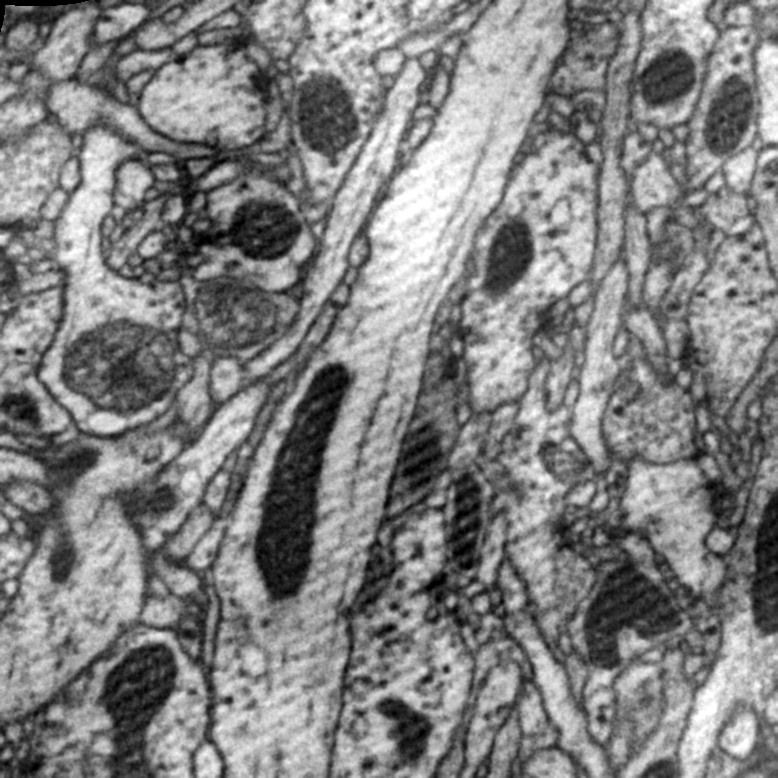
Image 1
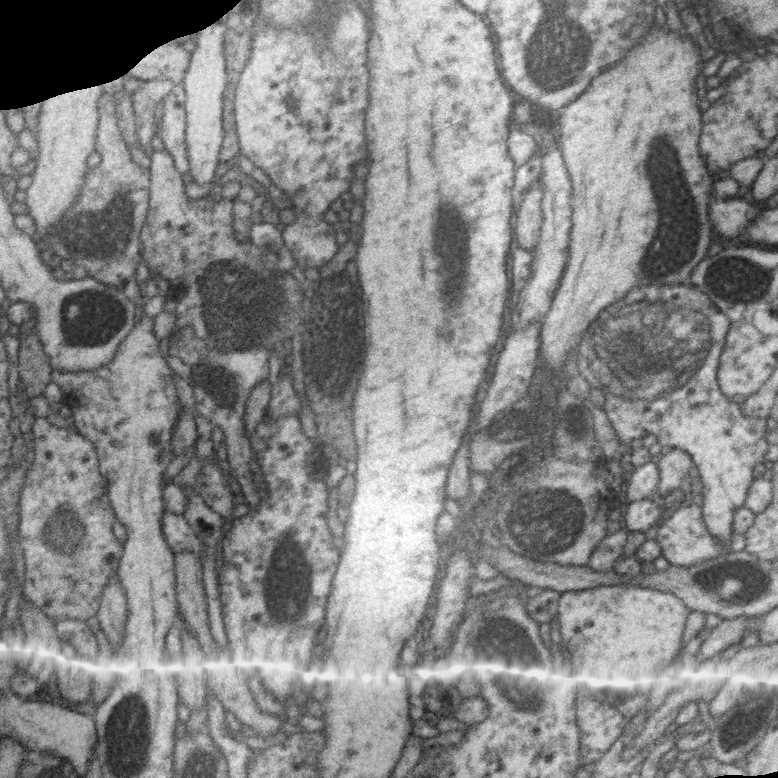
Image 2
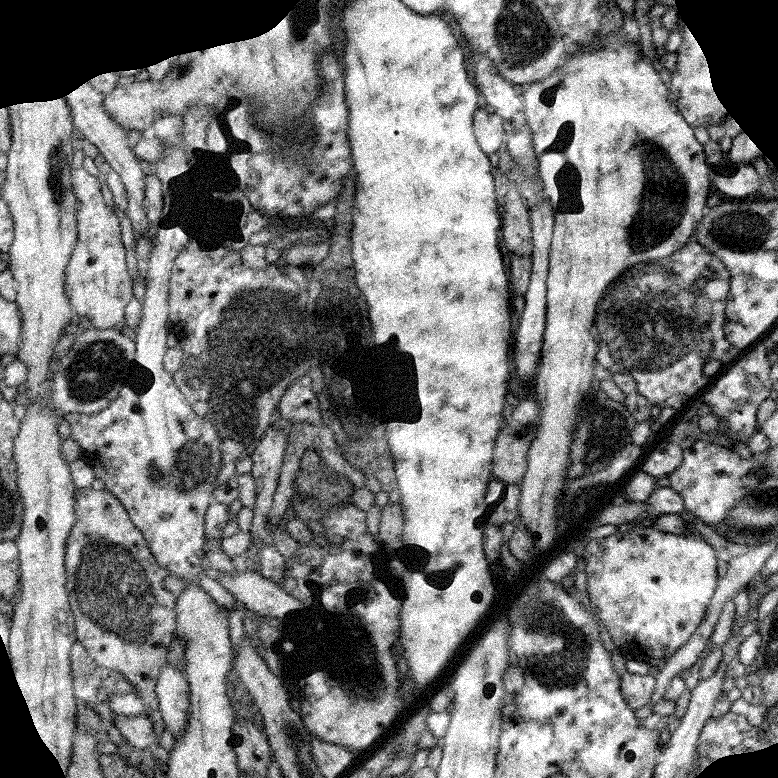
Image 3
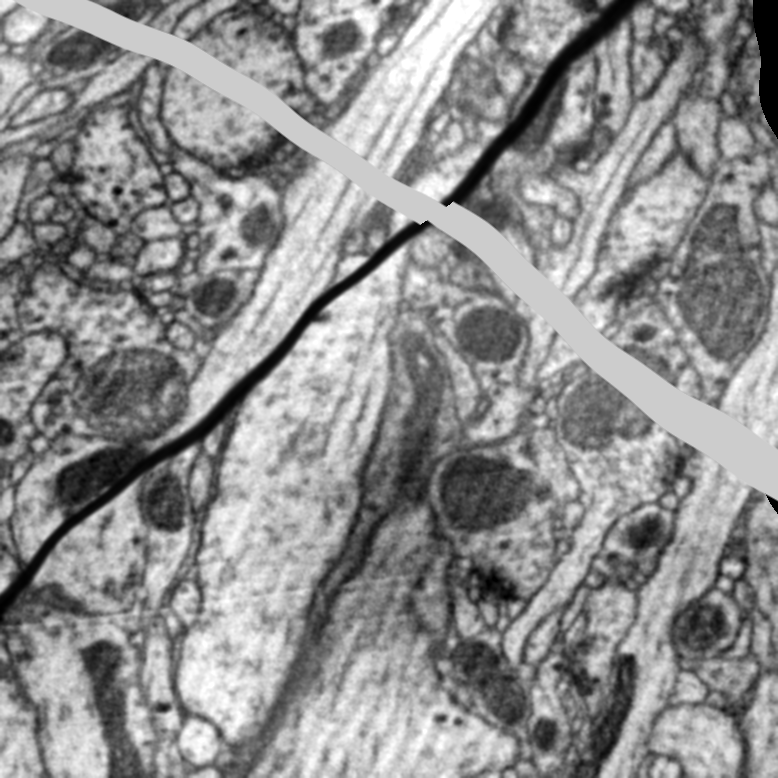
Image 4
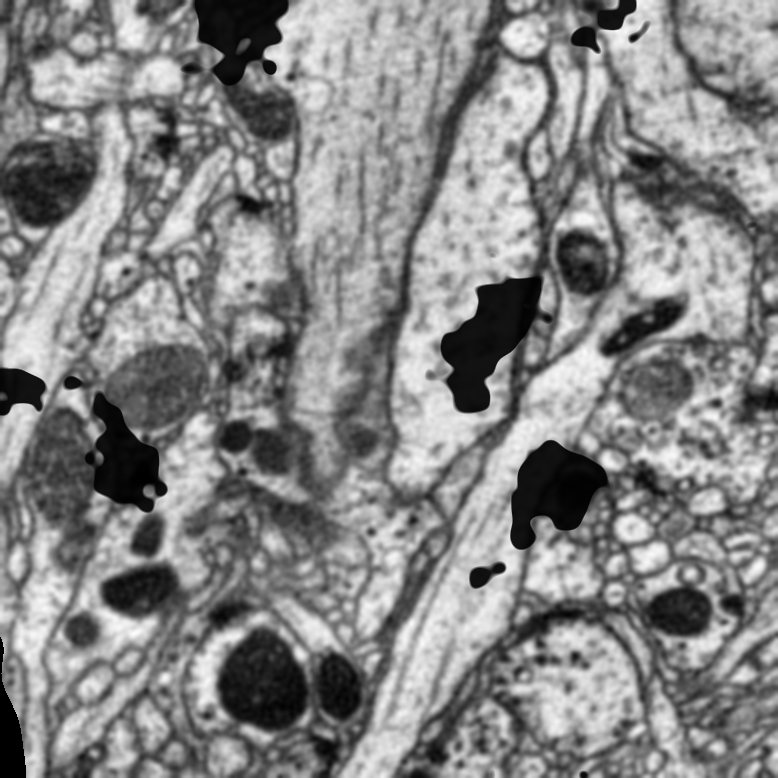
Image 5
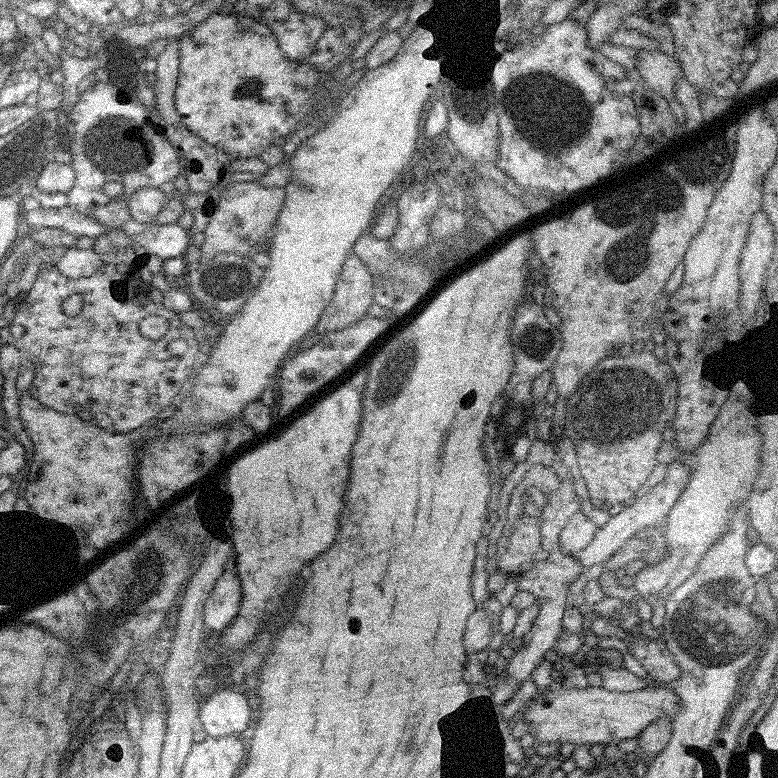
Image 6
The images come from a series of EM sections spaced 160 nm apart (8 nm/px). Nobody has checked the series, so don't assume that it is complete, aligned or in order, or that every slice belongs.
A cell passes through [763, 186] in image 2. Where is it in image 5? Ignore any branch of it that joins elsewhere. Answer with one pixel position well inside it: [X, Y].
[773, 289]

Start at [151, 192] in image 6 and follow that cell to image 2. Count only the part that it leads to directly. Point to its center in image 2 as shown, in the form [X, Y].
[640, 516]

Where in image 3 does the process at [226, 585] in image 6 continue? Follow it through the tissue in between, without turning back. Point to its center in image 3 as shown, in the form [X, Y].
[489, 132]

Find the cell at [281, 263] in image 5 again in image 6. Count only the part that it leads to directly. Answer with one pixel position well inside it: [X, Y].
[525, 536]

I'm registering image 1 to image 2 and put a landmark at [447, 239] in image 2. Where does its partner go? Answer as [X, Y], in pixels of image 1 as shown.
[291, 520]

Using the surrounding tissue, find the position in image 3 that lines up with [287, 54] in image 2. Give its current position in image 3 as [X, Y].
[246, 78]

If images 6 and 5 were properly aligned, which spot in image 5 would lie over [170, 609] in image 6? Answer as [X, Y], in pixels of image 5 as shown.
[579, 139]

